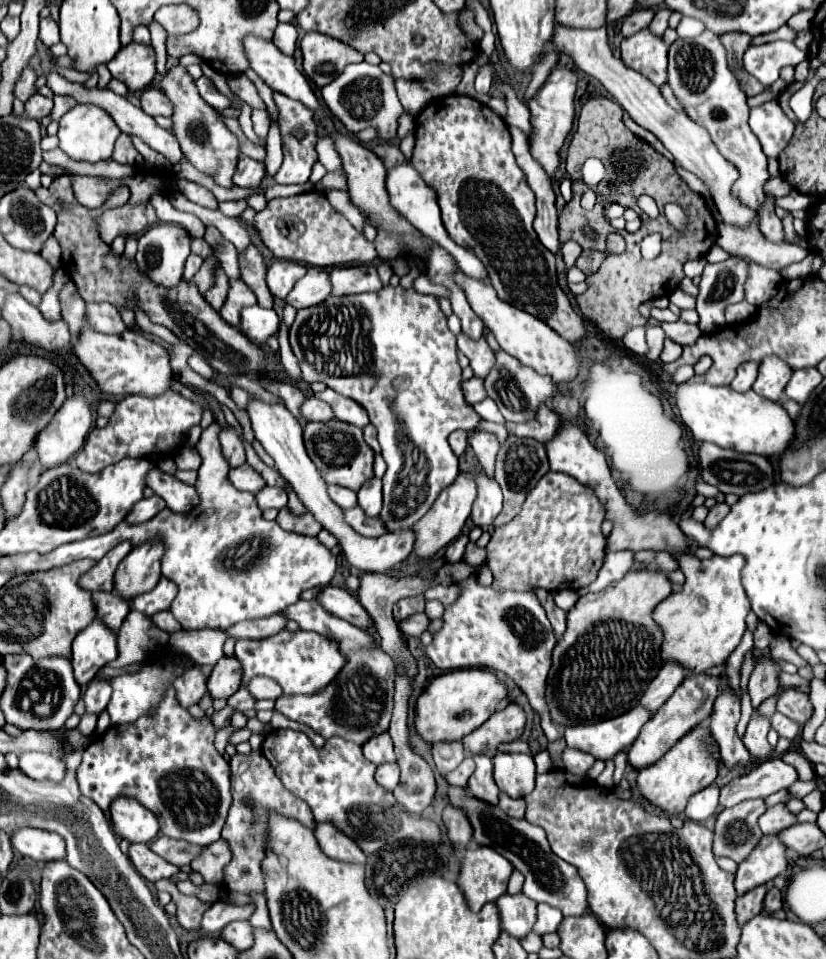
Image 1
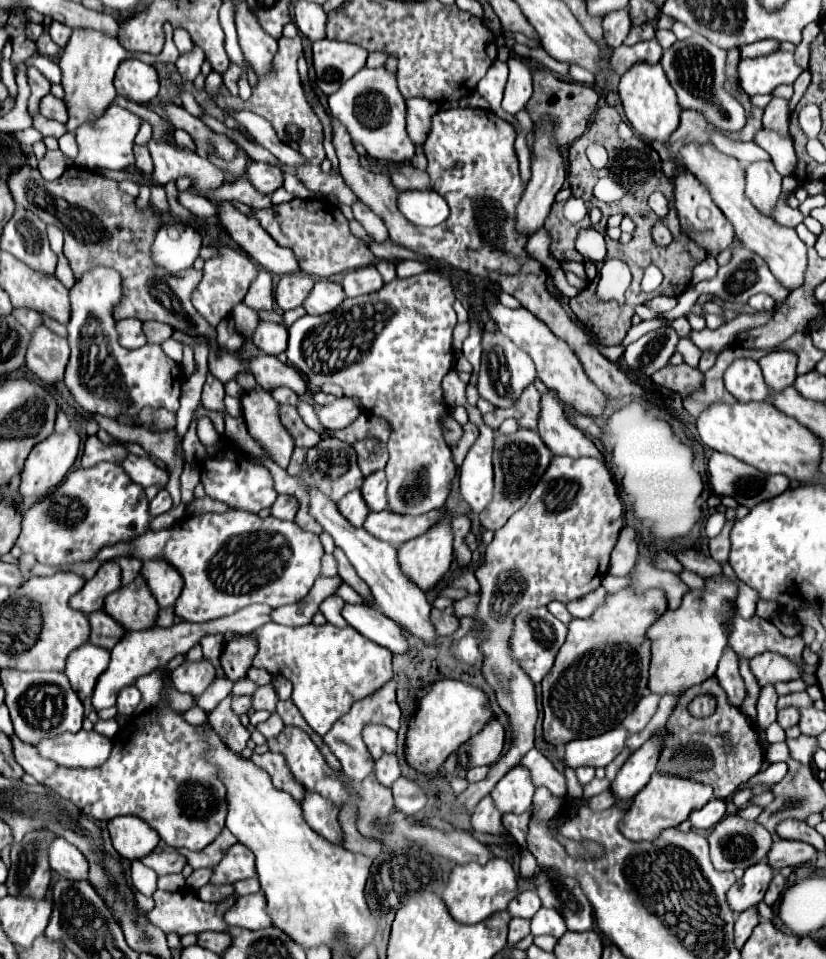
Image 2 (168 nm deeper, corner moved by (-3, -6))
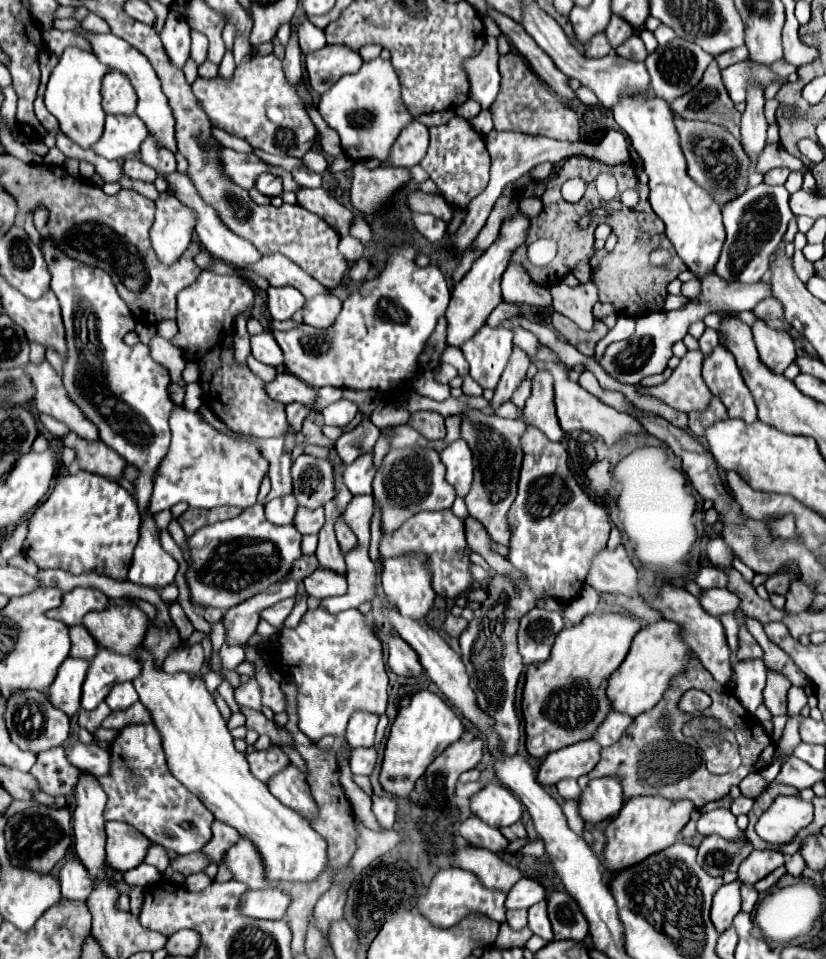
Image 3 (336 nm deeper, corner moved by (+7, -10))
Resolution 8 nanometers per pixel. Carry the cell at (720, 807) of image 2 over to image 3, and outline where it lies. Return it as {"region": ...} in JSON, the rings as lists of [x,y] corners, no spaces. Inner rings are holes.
{"region":[[[710,810],[710,812],[700,812],[696,820],[698,832],[702,836],[710,834],[720,834],[724,838],[740,838],[744,836],[742,830],[736,826],[736,818],[730,810]]]}

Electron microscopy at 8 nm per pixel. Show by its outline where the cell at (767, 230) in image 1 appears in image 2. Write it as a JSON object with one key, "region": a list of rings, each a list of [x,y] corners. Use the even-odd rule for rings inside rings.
{"region":[[[752,162],[746,168],[746,196],[764,214],[770,216],[782,192],[782,176],[772,162]]]}

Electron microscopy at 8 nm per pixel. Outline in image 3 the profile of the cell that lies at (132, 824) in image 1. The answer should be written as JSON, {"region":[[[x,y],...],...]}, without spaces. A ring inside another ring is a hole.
{"region":[[[106,822],[106,856],[108,866],[120,872],[128,872],[140,866],[150,848],[150,840],[136,828],[124,822]]]}

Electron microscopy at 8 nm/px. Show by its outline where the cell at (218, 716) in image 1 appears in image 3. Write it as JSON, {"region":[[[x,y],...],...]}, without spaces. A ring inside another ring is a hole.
{"region":[[[250,678],[246,684],[242,684],[240,688],[234,690],[234,698],[238,702],[238,706],[244,706],[244,708],[252,708],[252,710],[262,710],[262,704],[260,704],[260,686],[256,684],[254,678]]]}

